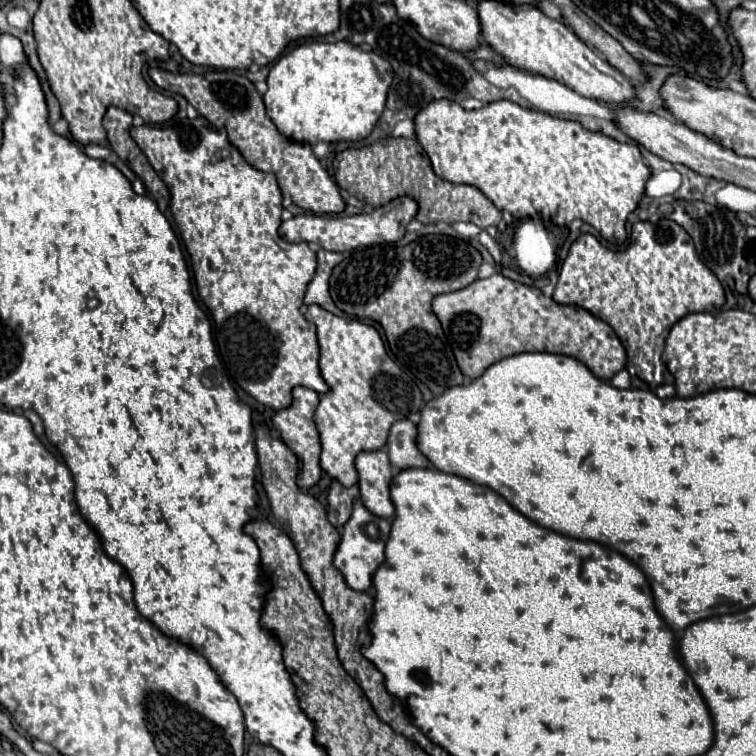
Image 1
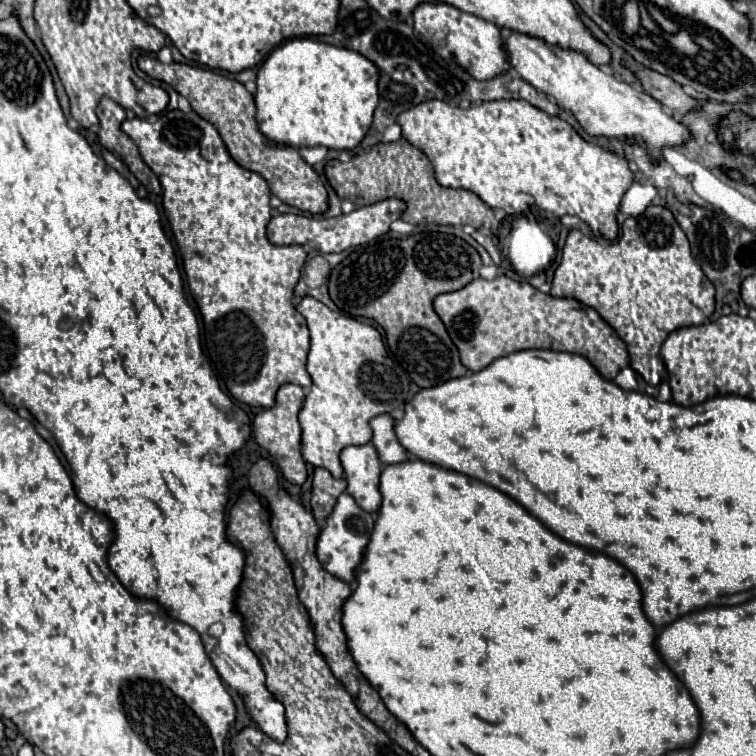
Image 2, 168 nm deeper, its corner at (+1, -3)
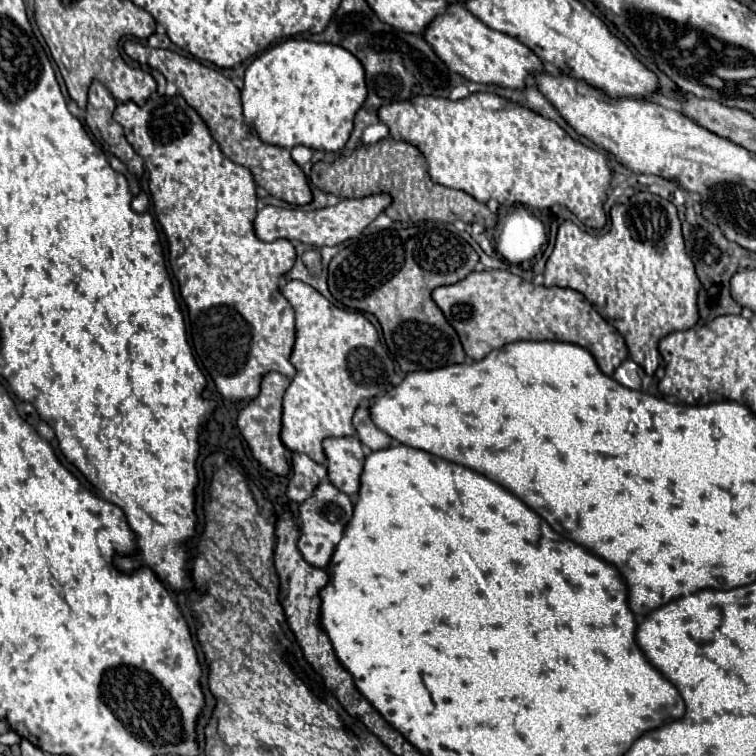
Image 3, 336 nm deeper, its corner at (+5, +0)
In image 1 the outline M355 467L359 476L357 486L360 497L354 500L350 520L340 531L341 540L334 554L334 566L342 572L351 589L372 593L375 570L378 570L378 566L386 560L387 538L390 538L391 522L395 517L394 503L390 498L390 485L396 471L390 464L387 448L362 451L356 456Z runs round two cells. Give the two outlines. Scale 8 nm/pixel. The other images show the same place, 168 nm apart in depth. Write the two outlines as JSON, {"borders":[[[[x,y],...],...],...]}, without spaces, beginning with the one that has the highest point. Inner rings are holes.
{"borders":[[[[387,448],[362,451],[356,456],[355,467],[363,505],[377,517],[392,521],[395,507],[390,498],[390,485],[396,471],[390,464]]],[[[356,498],[353,503],[353,510],[350,520],[346,522],[341,530],[341,540],[336,554],[334,554],[334,566],[342,572],[347,585],[360,592],[374,591],[373,580],[375,570],[386,560],[387,538],[390,538],[391,520],[377,517],[374,513],[368,511],[363,505],[361,498]]]]}

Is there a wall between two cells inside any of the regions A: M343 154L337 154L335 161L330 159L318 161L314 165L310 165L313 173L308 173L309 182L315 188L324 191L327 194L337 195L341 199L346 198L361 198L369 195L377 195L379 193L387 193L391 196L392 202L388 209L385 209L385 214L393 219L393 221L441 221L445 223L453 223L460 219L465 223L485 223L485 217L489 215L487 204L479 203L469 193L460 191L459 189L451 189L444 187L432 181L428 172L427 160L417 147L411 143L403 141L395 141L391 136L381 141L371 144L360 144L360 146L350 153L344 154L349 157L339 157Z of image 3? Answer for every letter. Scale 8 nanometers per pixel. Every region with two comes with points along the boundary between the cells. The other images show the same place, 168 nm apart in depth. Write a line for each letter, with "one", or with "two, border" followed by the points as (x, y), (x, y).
A: one

